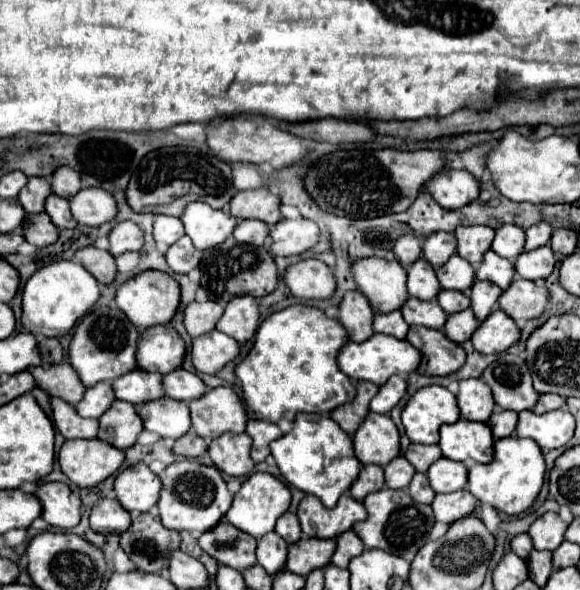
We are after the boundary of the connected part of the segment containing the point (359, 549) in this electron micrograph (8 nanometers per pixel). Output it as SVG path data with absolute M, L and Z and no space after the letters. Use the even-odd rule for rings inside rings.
M348 530L346 534L340 534L336 544L338 544L338 548L336 548L334 556L332 556L332 564L338 566L338 568L348 568L350 558L354 558L354 556L364 552L362 540L352 530Z

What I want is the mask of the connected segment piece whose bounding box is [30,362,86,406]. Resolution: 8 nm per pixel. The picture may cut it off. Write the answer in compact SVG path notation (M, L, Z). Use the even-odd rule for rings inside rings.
M68 362L52 364L52 366L36 366L36 368L30 368L30 372L36 384L54 398L62 398L72 406L76 406L84 398L86 388L82 386L76 370L72 370Z

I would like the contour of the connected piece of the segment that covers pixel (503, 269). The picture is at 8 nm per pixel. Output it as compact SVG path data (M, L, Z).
M486 252L482 266L476 270L476 278L478 280L488 280L498 284L502 290L506 290L510 286L510 282L516 278L514 274L514 262L510 262L508 258L498 256L496 252Z

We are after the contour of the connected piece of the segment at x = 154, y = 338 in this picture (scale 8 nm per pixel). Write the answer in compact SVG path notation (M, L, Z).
M160 324L144 330L138 342L138 368L146 372L168 374L182 366L186 344L170 324Z

